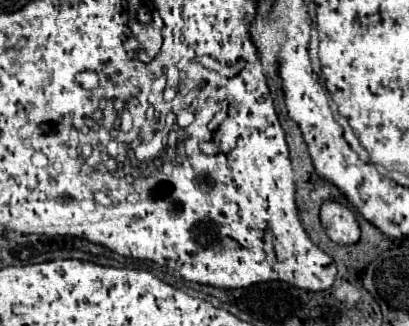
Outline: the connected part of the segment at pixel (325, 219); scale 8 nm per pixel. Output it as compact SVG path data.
M324 202L320 208L320 220L336 244L356 244L360 240L360 226L352 210L340 202Z

